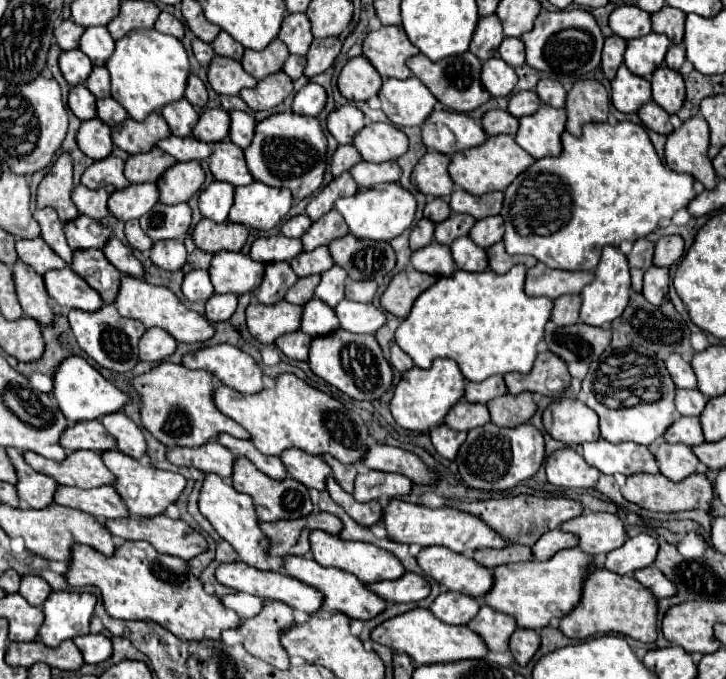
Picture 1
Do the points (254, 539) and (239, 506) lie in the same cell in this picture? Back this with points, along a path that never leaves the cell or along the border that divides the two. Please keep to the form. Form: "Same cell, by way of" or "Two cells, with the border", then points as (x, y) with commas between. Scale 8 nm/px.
Same cell, by way of (236, 526)

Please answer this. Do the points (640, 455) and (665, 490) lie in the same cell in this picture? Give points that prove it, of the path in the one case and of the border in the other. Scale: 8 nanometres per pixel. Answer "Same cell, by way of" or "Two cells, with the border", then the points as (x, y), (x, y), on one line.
Two cells, with the border (626, 477), (629, 477), (629, 475), (639, 473), (657, 474), (660, 472)

